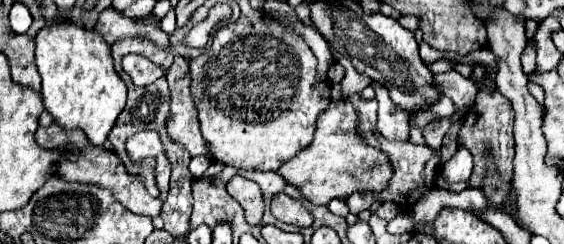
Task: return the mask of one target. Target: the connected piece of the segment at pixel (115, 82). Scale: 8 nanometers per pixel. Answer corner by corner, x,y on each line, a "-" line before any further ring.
70,23
52,25
36,35
36,67
42,77
42,103
44,109
54,117
54,123
58,123
64,131
80,129
92,145
104,145
126,103
126,85
120,77
116,77
118,73
112,65
110,45
96,31
86,31

